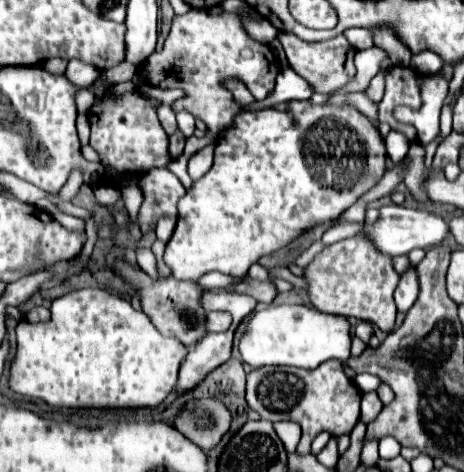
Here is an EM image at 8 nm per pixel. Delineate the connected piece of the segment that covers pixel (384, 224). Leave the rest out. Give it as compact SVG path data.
M390 204L390 206L382 206L380 208L380 216L374 224L366 224L364 228L364 236L368 236L368 240L372 240L372 244L376 246L378 252L384 252L388 256L400 256L400 254L408 254L414 248L432 248L444 242L444 236L448 232L448 226L442 218L424 212L424 210L412 210L412 208L404 208L398 204Z

